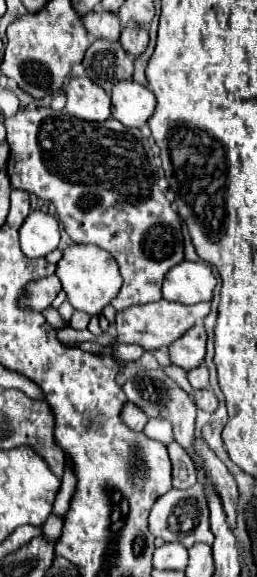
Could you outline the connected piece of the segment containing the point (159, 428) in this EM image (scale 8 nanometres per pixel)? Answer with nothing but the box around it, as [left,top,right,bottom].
[145,418,173,444]

